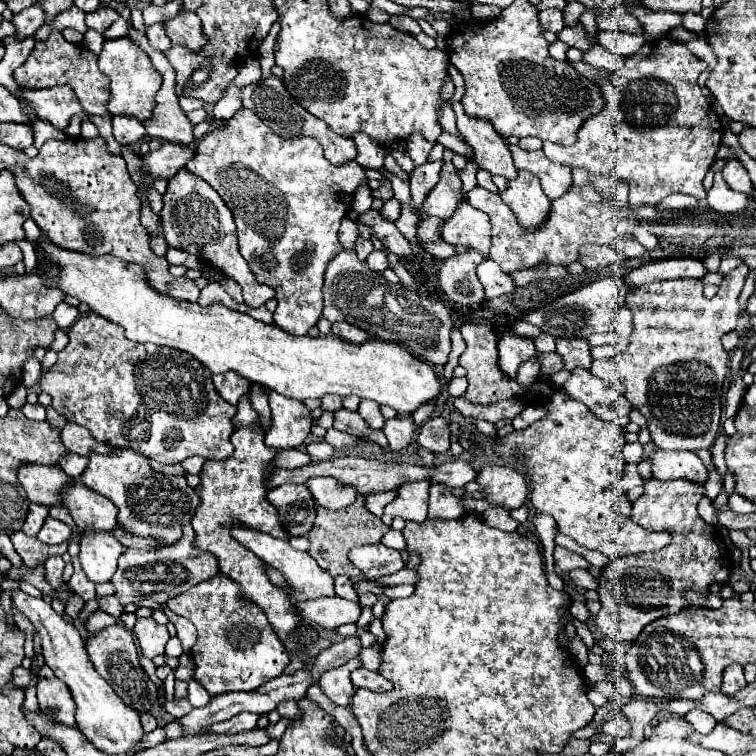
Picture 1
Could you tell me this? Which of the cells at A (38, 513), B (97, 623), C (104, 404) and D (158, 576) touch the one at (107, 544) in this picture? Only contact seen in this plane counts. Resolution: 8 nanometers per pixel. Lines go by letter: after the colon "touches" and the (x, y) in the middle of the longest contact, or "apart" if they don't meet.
A: apart
B: apart
C: apart
D: touches (117, 565)

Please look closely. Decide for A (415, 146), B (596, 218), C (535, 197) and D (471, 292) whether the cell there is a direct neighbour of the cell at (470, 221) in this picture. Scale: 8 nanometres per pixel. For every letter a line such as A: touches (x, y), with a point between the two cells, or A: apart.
A: apart
B: touches (489, 221)
C: apart
D: touches (477, 251)

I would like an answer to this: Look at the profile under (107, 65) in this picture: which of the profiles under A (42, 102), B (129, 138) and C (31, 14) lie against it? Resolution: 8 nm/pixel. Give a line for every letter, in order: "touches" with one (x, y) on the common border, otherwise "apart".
A: apart
B: touches (128, 114)
C: apart

